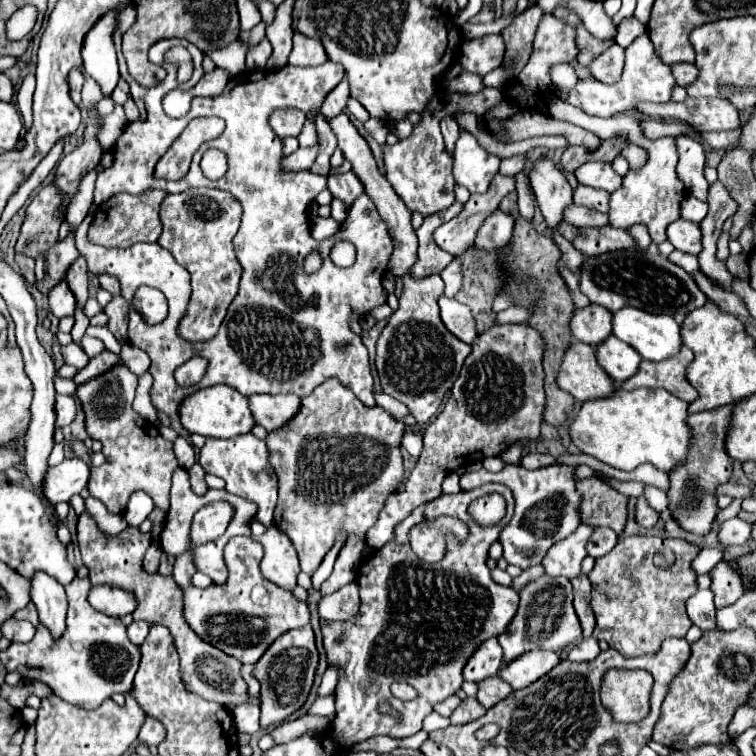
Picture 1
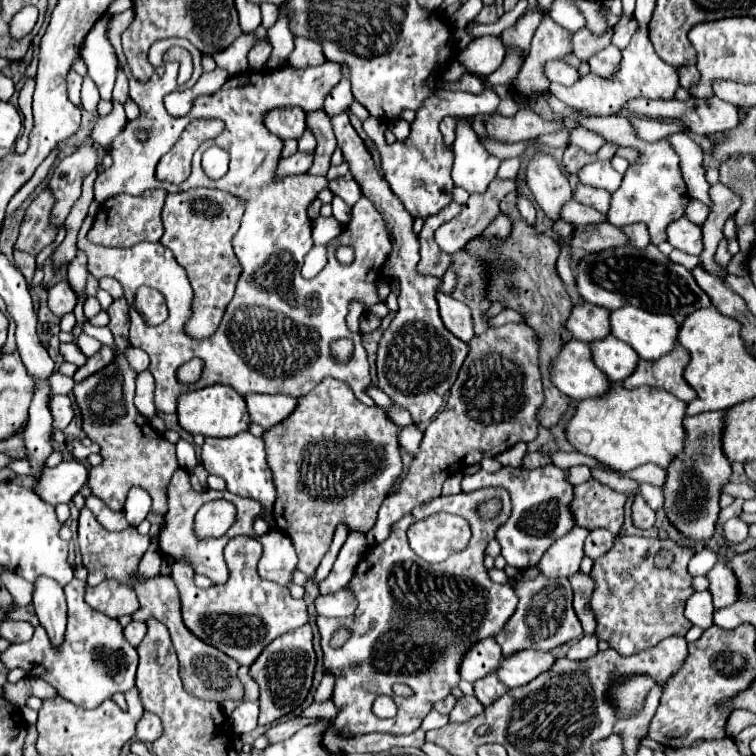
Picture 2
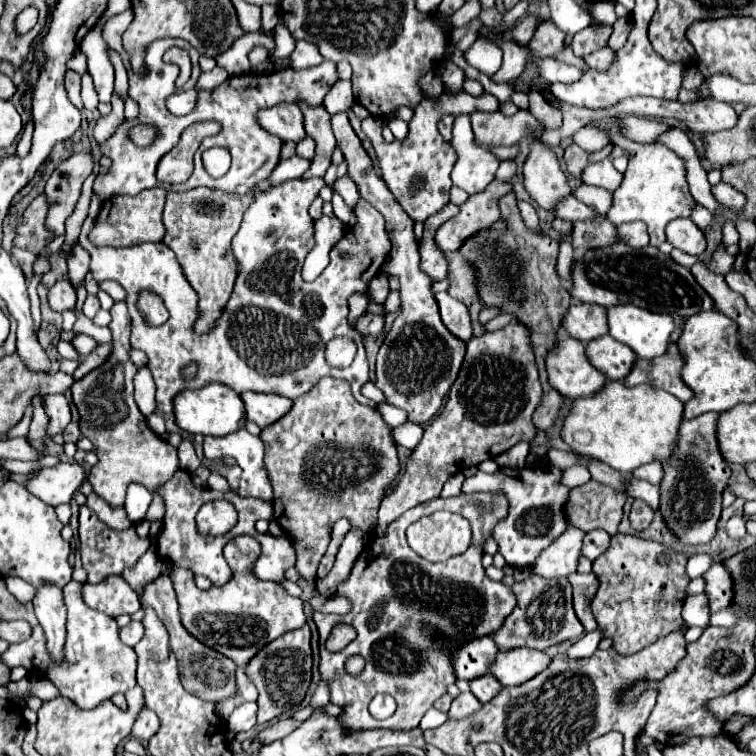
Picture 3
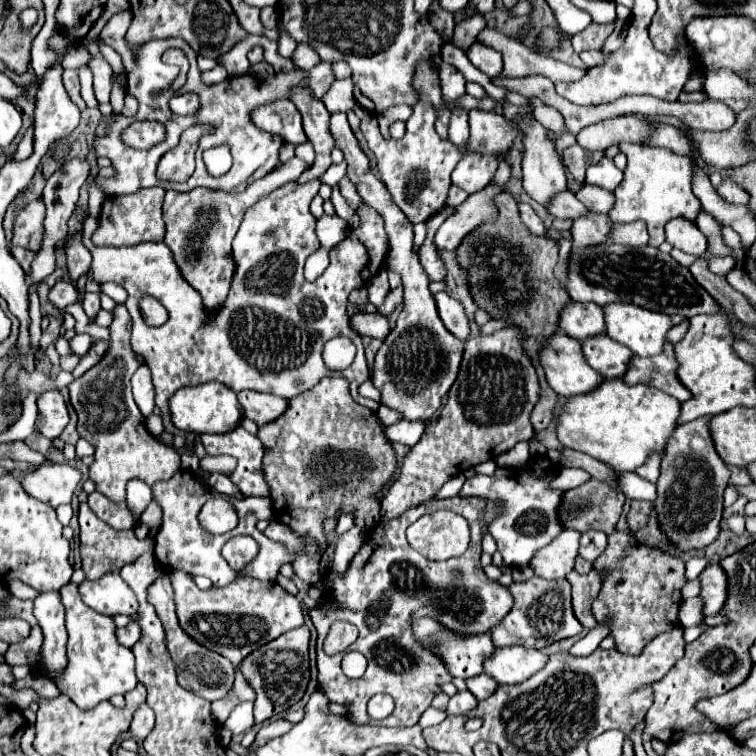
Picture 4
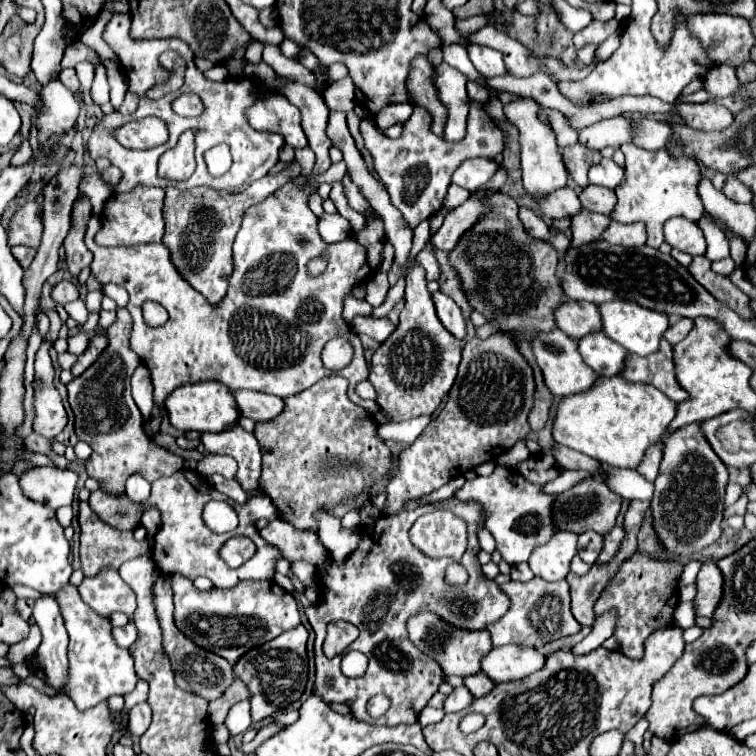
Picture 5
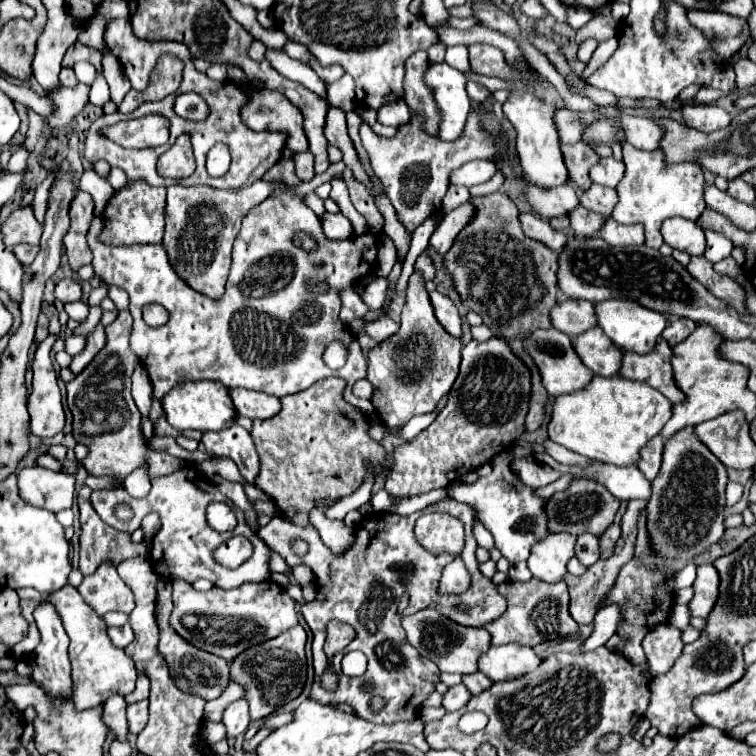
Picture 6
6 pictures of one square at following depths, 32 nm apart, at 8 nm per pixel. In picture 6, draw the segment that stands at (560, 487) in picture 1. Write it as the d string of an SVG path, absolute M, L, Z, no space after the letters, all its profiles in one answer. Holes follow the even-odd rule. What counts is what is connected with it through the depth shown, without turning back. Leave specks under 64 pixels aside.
M500 452L492 460L490 476L478 478L474 484L454 484L448 488L448 496L468 504L476 512L484 528L494 536L494 544L502 552L502 556L508 558L510 564L516 564L526 560L532 544L544 538L548 532L544 532L544 510L542 510L544 500L536 498L532 494L532 488L524 488L524 484L520 484L520 480L512 476L512 470L508 468L508 460L510 454Z

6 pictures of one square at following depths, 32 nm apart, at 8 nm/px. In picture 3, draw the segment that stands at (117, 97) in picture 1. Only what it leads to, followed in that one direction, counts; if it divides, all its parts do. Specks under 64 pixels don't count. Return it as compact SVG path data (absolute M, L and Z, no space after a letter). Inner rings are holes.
M108 50L108 56L110 56L110 62L112 62L114 72L116 72L116 86L114 86L114 90L122 98L126 98L128 96L128 78L126 78L126 68L122 64L122 58L116 56L116 52L112 52L112 50Z

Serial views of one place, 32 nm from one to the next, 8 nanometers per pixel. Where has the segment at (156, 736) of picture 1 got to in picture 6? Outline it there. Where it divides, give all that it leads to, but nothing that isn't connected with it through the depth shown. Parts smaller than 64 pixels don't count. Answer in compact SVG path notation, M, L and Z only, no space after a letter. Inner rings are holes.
M148 700L128 704L126 716L128 716L128 724L130 724L130 734L136 736L148 722Z

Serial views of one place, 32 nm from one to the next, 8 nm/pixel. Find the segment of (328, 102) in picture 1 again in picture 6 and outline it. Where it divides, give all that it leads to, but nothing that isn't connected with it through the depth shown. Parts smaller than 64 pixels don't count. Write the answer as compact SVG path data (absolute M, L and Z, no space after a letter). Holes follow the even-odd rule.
M344 74L338 82L328 86L328 102L332 106L340 106L344 112L354 108L356 98L354 98L354 80L352 80L352 76Z

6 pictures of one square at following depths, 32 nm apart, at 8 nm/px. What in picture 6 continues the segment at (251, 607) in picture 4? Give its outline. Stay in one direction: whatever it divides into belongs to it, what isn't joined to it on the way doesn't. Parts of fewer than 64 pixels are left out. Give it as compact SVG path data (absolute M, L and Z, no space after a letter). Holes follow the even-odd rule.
M174 580L172 588L174 610L170 614L170 628L196 648L224 660L232 660L232 656L238 656L246 648L270 640L298 624L296 602L272 580L242 584L232 590L212 588L208 592L198 592L184 580Z

